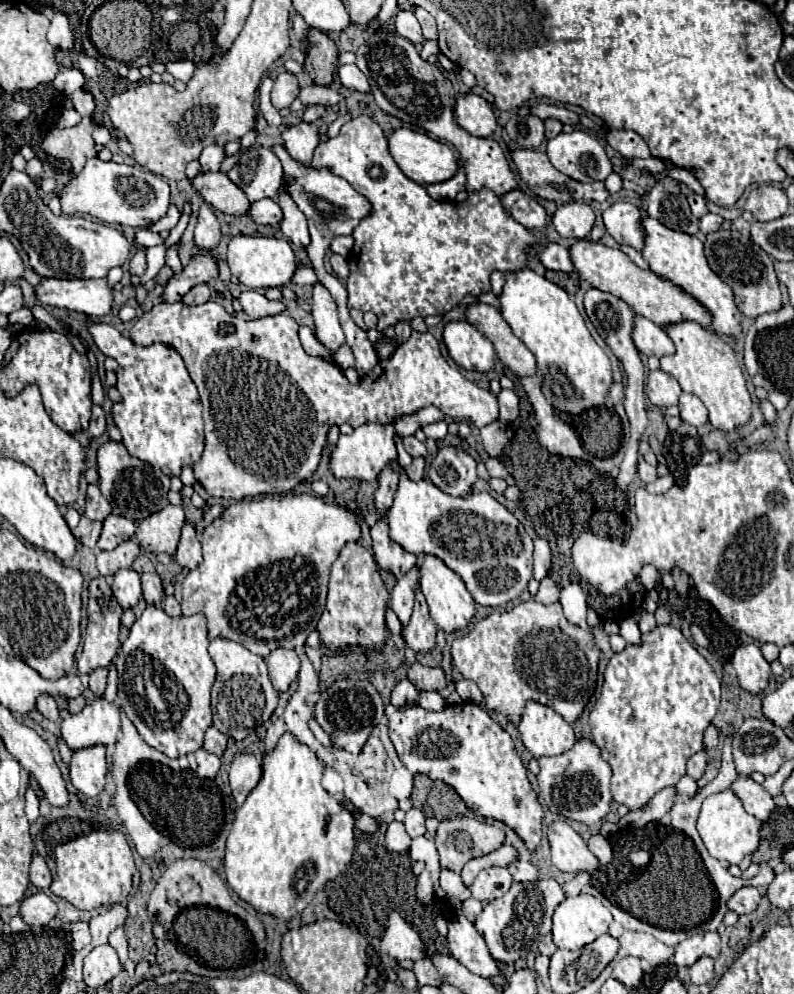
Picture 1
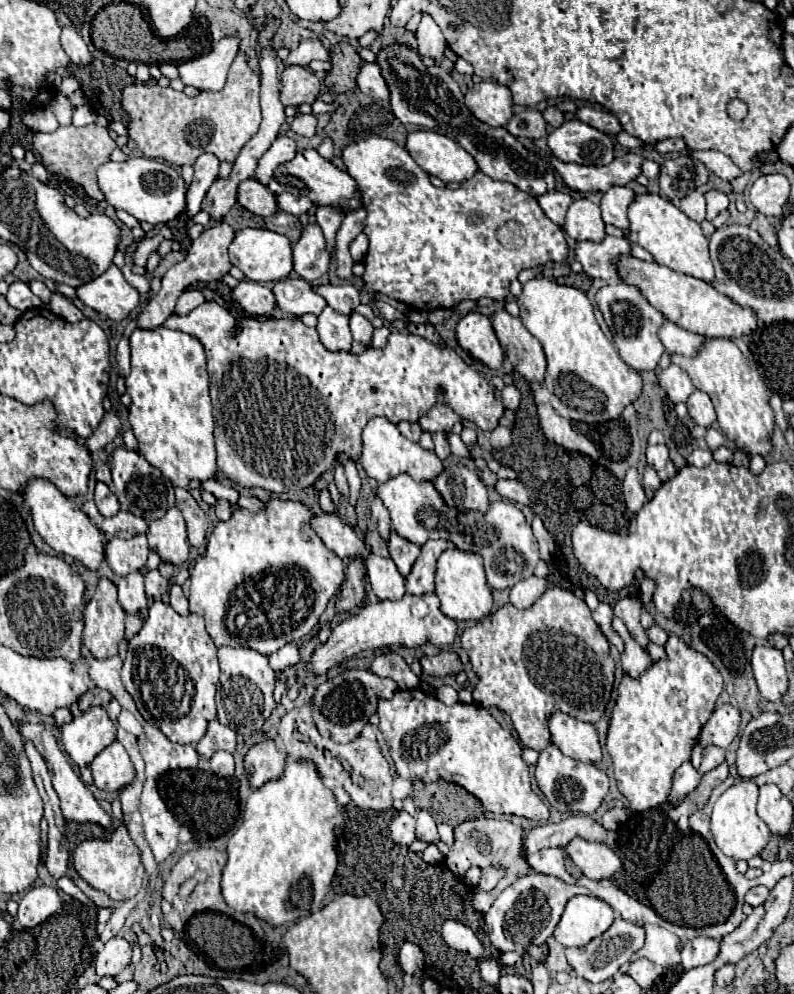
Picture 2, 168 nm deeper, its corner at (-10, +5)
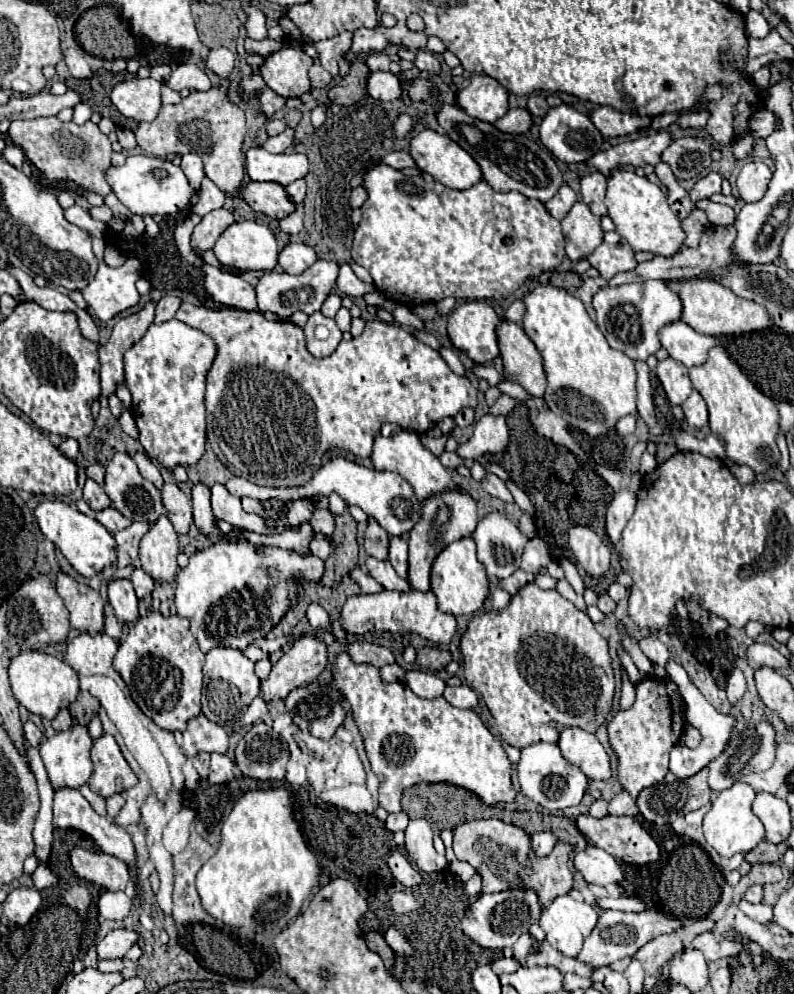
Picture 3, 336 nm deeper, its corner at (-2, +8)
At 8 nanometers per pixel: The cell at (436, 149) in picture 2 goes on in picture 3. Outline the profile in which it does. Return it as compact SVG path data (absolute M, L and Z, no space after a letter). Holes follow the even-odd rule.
M425 129L425 131L417 133L411 139L409 153L415 159L419 169L427 171L435 181L443 183L449 189L469 189L477 181L483 179L483 173L481 173L481 167L477 165L477 161L465 149L461 149L453 139L449 139L447 135L439 135L437 131Z

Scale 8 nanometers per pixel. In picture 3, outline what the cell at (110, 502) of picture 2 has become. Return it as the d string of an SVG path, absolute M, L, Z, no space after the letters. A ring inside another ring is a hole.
M87 479L85 487L83 487L83 499L87 501L87 505L93 511L101 511L101 509L107 509L111 505L111 499L103 491L103 487L99 483L95 483L93 479Z

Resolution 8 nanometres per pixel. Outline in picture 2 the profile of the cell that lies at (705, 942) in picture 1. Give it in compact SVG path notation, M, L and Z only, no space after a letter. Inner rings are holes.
M695 936L683 944L681 966L685 970L689 970L689 968L695 968L701 964L709 964L717 958L719 948L721 948L719 940L709 938L709 936Z

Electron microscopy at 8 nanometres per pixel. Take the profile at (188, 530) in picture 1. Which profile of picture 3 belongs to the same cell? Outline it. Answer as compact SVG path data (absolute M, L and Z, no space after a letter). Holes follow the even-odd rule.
M165 483L161 489L163 507L167 511L169 521L173 523L179 535L185 535L193 523L191 517L191 499L177 487L177 483Z

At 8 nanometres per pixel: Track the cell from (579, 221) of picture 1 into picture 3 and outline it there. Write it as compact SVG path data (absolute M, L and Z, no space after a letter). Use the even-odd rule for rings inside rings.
M577 201L571 207L569 215L561 221L561 227L565 235L565 255L571 259L571 263L589 257L603 241L599 219L589 211L583 201Z

